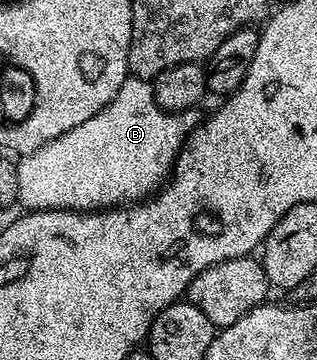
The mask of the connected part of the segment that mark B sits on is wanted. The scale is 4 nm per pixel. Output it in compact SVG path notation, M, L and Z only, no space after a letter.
M128 75L126 82L122 82L122 90L118 90L118 94L114 94L112 101L98 110L94 118L86 118L82 126L74 126L74 130L19 157L19 203L25 204L23 207L28 210L70 208L74 212L91 212L151 197L171 173L184 139L201 123L202 116L198 113L196 108L187 108L185 112L168 112L160 108L154 98L151 83L141 76Z

